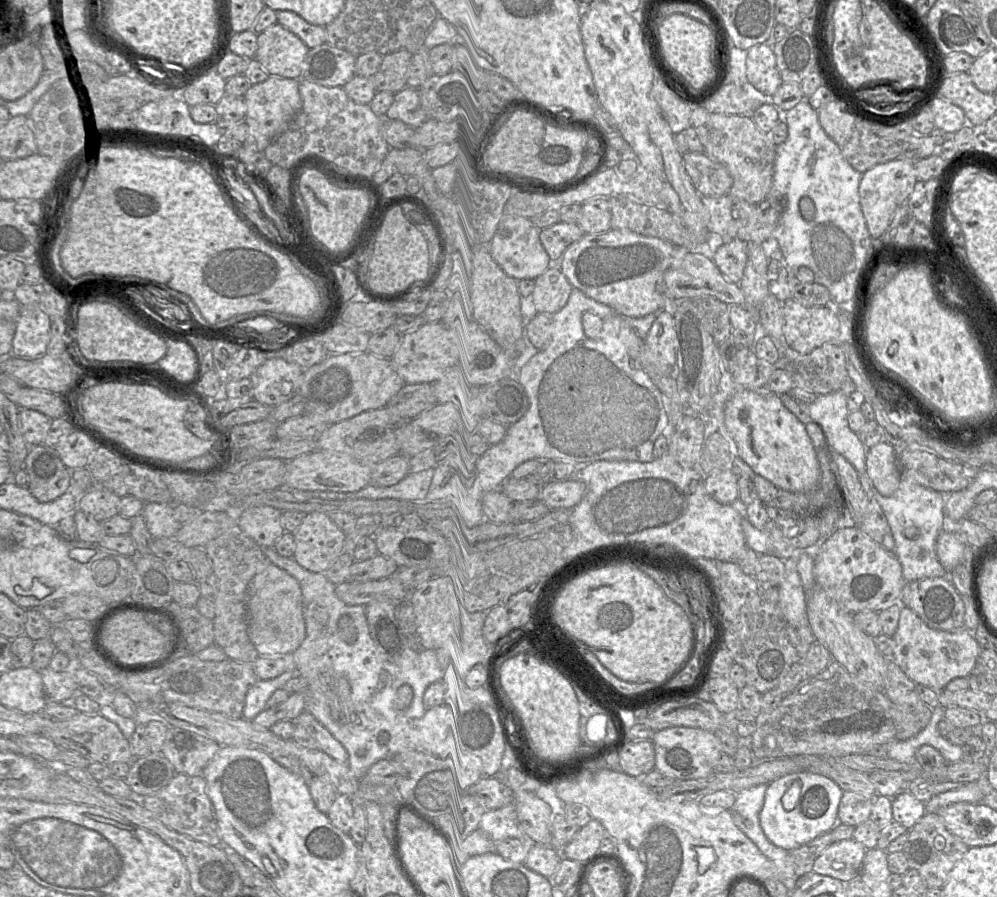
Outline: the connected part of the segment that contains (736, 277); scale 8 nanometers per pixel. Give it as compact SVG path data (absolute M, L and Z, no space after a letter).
M740 239L725 241L713 253L712 260L730 281L739 283L748 259L748 243Z

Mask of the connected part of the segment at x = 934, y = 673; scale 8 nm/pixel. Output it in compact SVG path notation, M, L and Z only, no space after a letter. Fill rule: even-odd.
M911 609L901 610L898 627L892 636L895 642L894 662L915 683L927 686L936 691L942 691L946 685L960 677L968 677L981 653L981 646L969 630L942 631L929 627Z

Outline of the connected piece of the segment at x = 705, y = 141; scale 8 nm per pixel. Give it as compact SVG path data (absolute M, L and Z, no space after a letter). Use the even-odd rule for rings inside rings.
M765 103L764 105L760 106L752 113L752 117L751 115L726 115L726 114L713 113L706 110L703 107L697 107L692 110L690 117L690 126L695 129L703 145L704 153L708 155L710 158L724 164L732 176L733 184L728 195L736 196L752 204L767 203L770 200L770 189L773 182L774 161L776 158L777 146L781 145L787 139L788 136L787 126L783 122L784 112L787 111L780 111L772 103Z

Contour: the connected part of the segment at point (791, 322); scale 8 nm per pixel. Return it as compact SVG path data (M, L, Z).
M789 299L784 303L783 335L787 345L799 354L836 341L839 318L826 306L803 306Z

